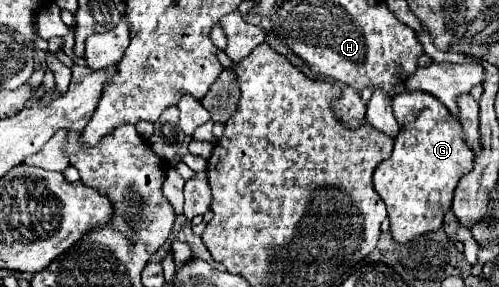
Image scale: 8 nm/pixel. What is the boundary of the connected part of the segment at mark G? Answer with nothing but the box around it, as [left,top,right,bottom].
[373,93,475,243]

